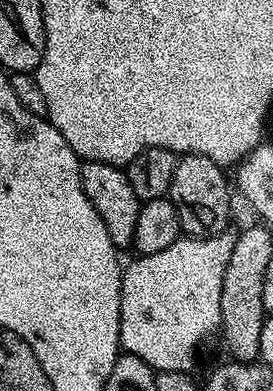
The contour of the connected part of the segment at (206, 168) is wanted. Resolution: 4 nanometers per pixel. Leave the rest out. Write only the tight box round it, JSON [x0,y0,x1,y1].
[166,154,232,238]

